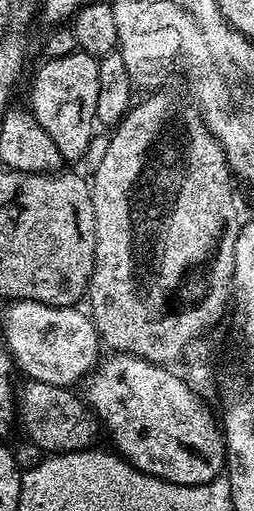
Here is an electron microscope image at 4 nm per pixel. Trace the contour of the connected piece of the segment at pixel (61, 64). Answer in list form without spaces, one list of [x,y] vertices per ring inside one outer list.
[[[80,50],[67,54],[67,58],[46,59],[45,65],[33,80],[33,117],[51,134],[51,142],[59,146],[59,154],[66,160],[77,160],[93,140],[97,124],[95,102],[99,99],[99,60]]]

